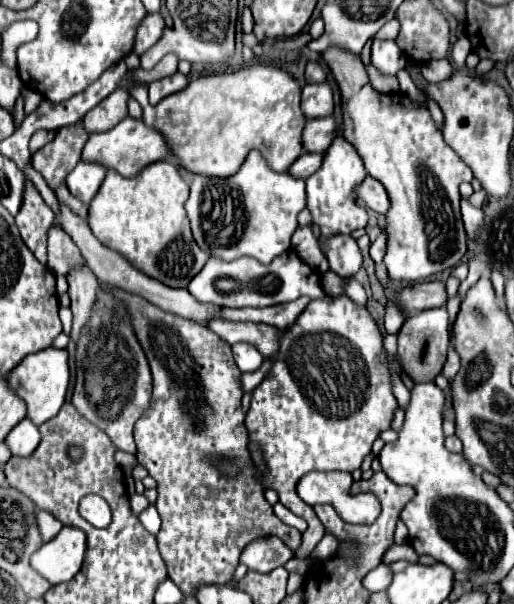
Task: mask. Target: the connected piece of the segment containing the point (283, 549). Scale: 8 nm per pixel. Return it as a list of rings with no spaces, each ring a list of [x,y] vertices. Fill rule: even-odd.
[[[264,536],[250,542],[240,556],[240,564],[254,572],[272,572],[292,558],[288,546],[276,536]]]

